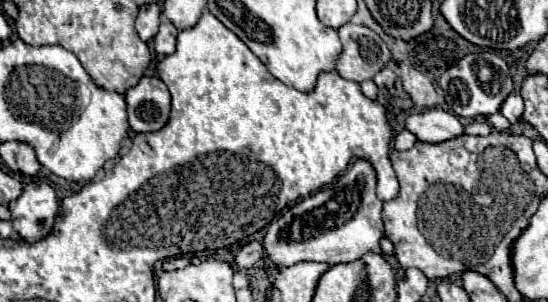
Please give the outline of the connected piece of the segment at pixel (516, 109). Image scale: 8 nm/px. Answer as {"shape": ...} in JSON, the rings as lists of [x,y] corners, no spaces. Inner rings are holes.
{"shape":[[[510,92],[510,94],[506,96],[506,100],[502,102],[500,112],[502,112],[512,124],[516,124],[516,122],[520,120],[522,112],[524,112],[524,100],[522,100],[522,96],[520,96],[518,92]]]}

